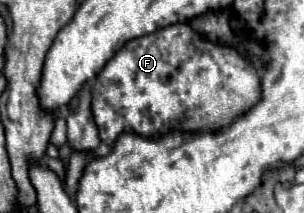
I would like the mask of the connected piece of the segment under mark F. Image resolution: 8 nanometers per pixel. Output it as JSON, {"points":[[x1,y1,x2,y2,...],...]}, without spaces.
{"points":[[176,23,154,31,152,35,128,41,98,73,90,91,92,115,98,125,100,139,112,147,124,131,136,131,138,135,162,135,170,129,204,131,224,127,224,123,230,123,236,115,240,115,240,111,248,111,248,107,260,99,260,77,254,65,248,63,234,47,212,43,200,37,188,23]]}

